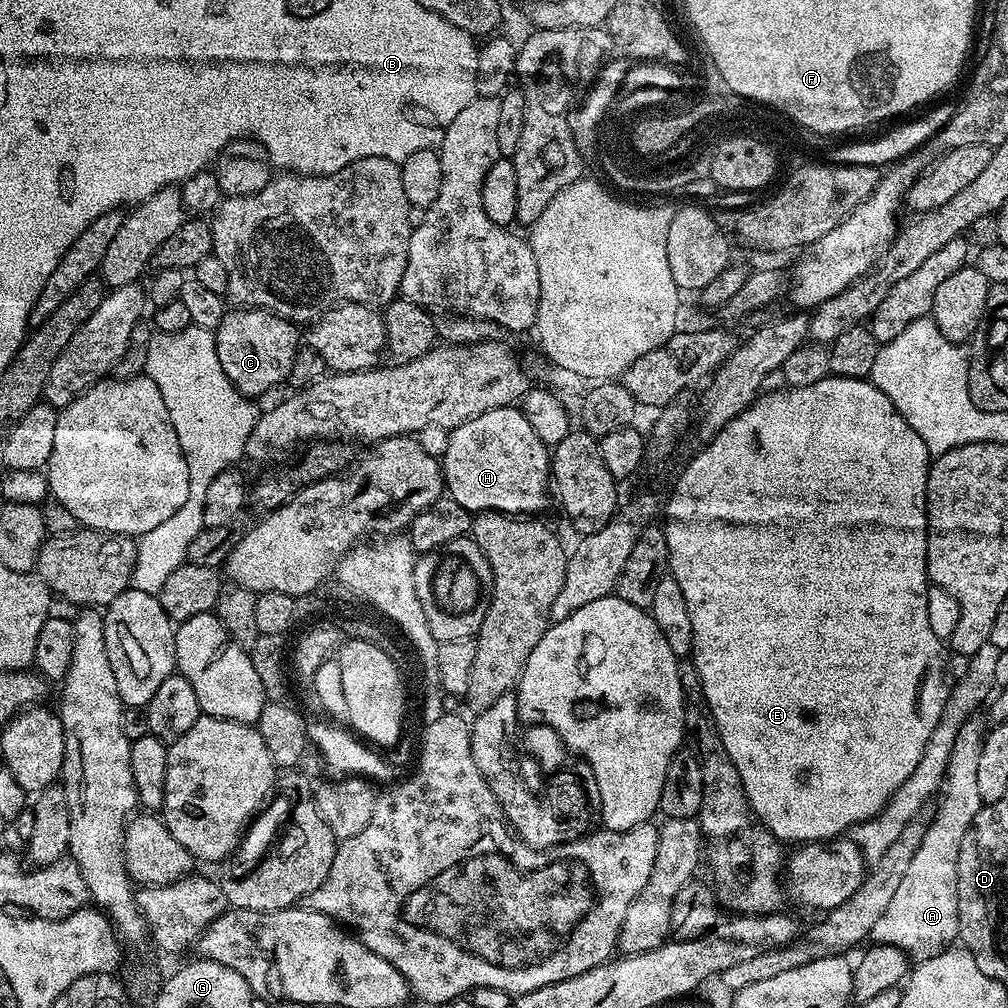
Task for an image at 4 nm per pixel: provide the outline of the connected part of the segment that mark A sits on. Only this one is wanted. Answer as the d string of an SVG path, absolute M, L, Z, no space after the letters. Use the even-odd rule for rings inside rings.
M968 719L960 727L944 782L938 791L940 801L936 804L936 817L927 821L922 846L914 850L914 858L894 893L890 906L886 906L882 918L878 918L878 922L874 922L872 927L871 939L875 943L898 946L898 950L902 950L916 962L934 958L960 935L958 852L962 838L966 838L966 830L982 806L978 794L978 754L982 743L982 728L980 732L980 724L976 720Z

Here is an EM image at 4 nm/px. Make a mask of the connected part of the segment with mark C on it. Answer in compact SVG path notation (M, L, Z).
M236 306L225 311L214 335L218 362L222 362L226 378L230 378L232 385L249 398L264 396L271 388L284 384L291 374L296 353L302 348L301 329L292 321L275 316L264 308Z

